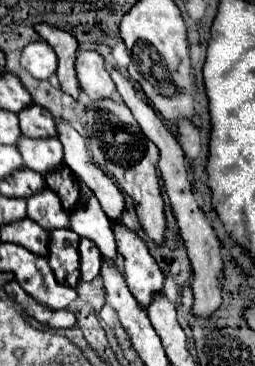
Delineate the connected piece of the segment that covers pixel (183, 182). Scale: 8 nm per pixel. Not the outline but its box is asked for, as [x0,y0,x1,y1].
[109,68,223,316]

